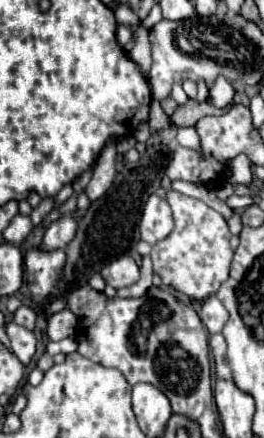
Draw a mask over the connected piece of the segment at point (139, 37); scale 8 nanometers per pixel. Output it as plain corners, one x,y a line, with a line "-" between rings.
137,30
137,32
133,32
133,36
135,36
135,40
137,40
137,44
135,44
135,48
129,52
129,58
131,60
135,60
141,68
143,68
143,72
145,72
145,76
149,74
149,68
151,68
151,42
149,42
149,32
145,32
145,30

